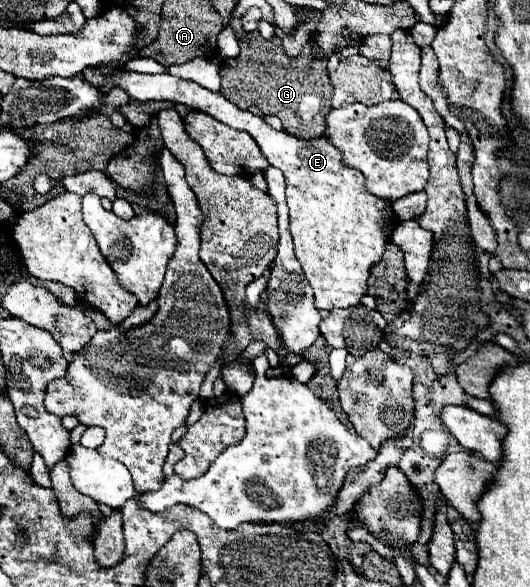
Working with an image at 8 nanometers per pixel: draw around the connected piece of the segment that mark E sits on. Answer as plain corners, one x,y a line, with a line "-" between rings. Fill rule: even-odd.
94,68
82,72
84,80
92,86
112,84
128,92
130,98
146,100
170,100
184,104
192,110
202,110
216,120
248,132
268,164
278,168
286,178
286,202
290,210
290,234
294,238
296,258
304,270
308,284
316,296
316,308
328,312
332,308
358,306
360,298
368,294
368,278
372,268
382,260
384,246
390,242
392,230
398,226
398,218
392,210
392,200
378,198
364,186
364,176
356,168
348,168
342,162
342,152
326,138
294,138
286,132
270,128
260,116
240,110
228,102
220,92
210,92
196,82
172,76
172,74
138,74
138,72
114,72
102,76

